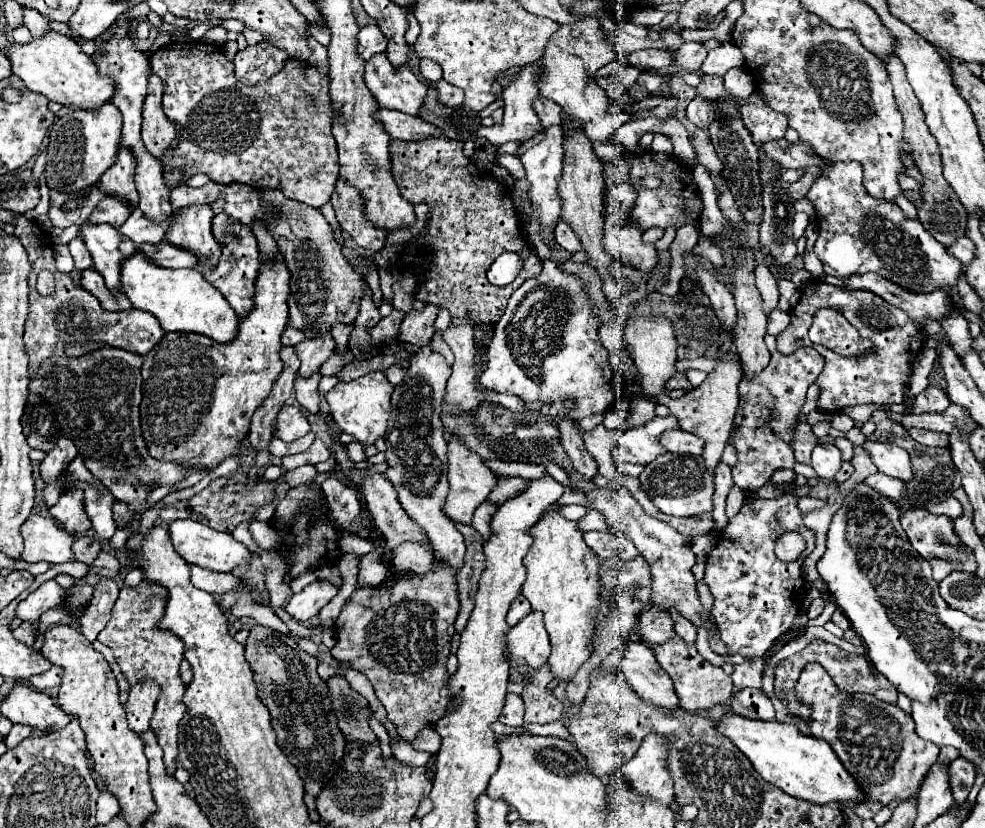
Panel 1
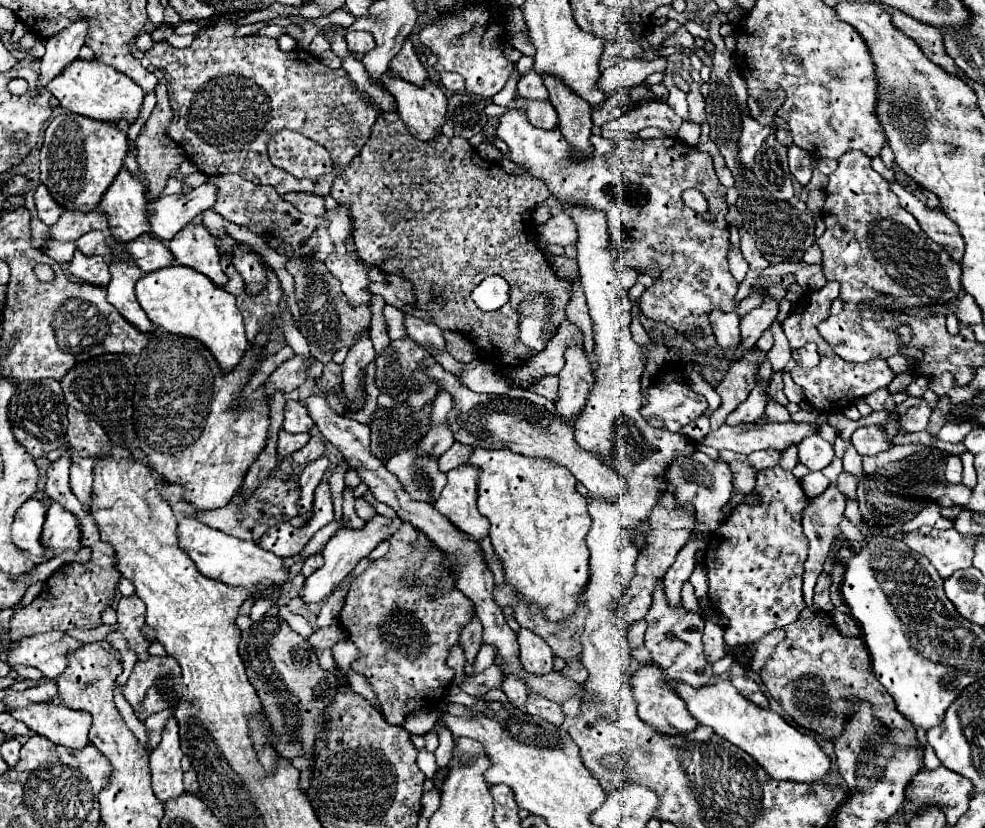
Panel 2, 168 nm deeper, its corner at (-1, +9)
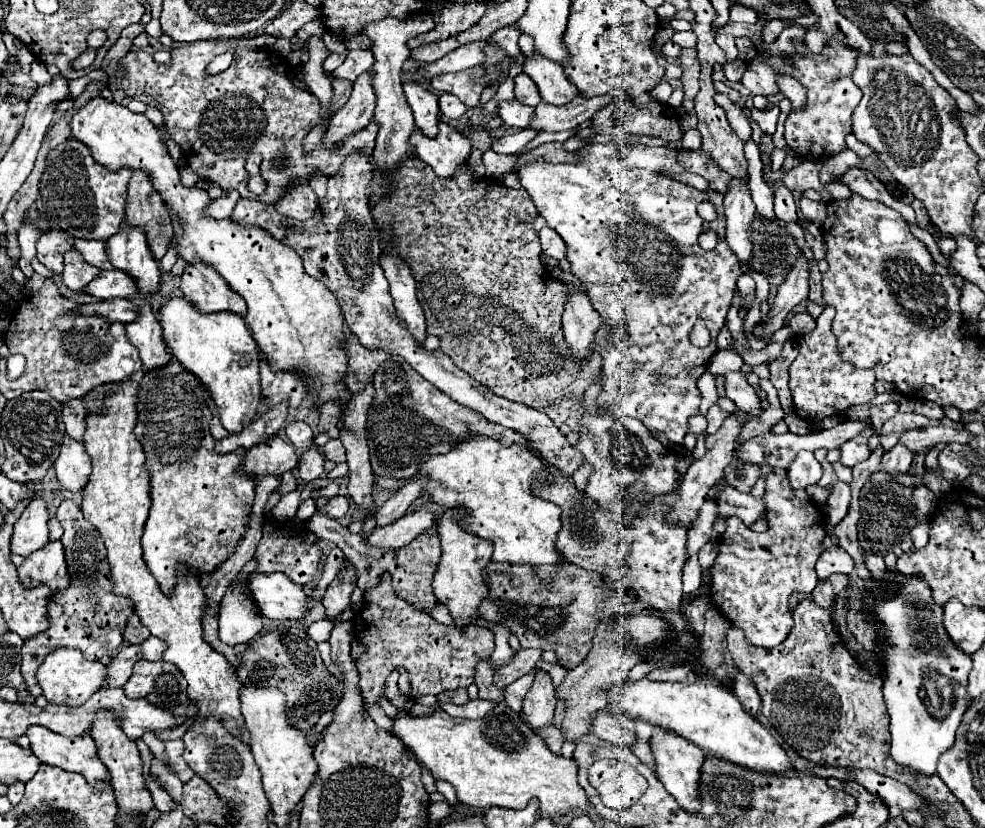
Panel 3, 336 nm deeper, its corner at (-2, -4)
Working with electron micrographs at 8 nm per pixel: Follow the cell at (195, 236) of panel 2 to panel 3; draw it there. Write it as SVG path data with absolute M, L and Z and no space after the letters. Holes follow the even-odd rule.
M202 261L186 265L180 275L180 287L184 291L184 297L190 299L202 313L246 313L244 299L234 289L230 289L228 283L224 283L224 279L214 267L208 267Z

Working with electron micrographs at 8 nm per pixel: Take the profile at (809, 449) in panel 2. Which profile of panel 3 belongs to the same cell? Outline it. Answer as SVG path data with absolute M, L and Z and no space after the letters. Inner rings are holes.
M802 451L798 459L788 467L788 479L794 489L804 489L808 485L816 485L822 477L822 465L816 461L812 451Z

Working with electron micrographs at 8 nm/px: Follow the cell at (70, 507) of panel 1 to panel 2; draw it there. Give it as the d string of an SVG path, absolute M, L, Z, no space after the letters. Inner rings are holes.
M57 502L47 510L47 520L41 532L45 544L45 558L55 558L63 552L77 552L81 548L81 534L77 518Z

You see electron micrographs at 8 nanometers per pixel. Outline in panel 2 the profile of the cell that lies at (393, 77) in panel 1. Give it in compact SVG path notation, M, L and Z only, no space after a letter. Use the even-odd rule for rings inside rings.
M387 74L381 76L381 82L393 94L399 118L405 122L407 130L417 136L417 140L431 142L441 134L441 126L445 124L447 98L439 86L427 82L425 88L419 88Z

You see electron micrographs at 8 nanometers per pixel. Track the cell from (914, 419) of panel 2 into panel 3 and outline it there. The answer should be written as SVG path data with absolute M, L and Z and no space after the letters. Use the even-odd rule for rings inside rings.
M898 443L896 447L892 447L890 451L884 453L882 457L882 471L884 473L906 473L914 461L916 453L910 451L904 443Z

